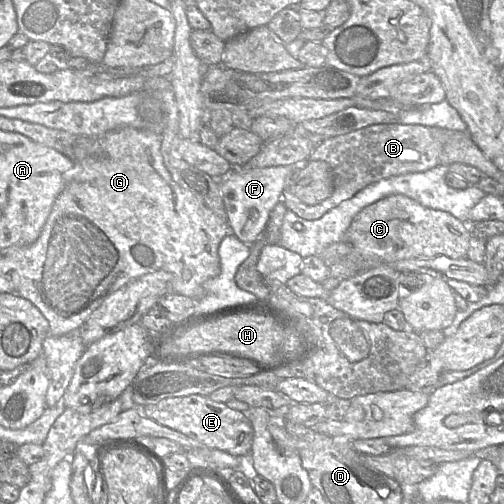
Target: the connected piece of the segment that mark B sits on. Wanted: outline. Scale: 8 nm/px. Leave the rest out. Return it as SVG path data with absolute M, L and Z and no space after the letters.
M389 123L370 125L347 134L325 139L316 145L315 149L309 156L309 160L322 160L330 165L334 175L334 190L331 196L318 204L307 205L301 202L290 191L288 183L283 191L281 202L283 202L287 209L291 210L301 218L306 220L319 219L330 209L338 206L341 202L350 199L357 192L372 183L392 176L425 172L436 166L443 165L441 164L441 154L444 148L459 148L461 139L465 139L466 135L469 136L467 131L460 132L440 127Z

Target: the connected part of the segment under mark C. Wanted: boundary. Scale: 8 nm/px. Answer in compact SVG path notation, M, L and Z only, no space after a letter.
M395 194L363 208L346 232L346 240L365 256L376 256L385 263L401 259L466 257L472 232L470 226L448 212L422 206L411 198Z

